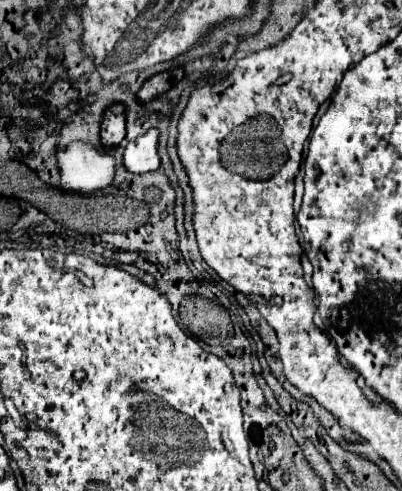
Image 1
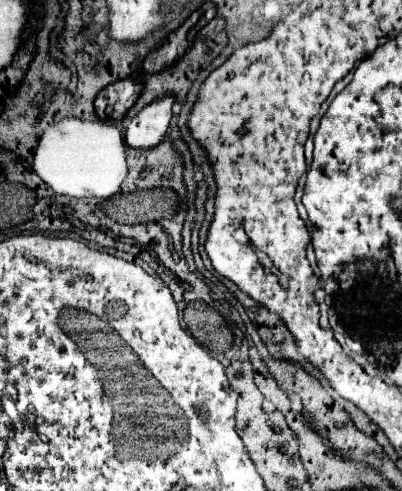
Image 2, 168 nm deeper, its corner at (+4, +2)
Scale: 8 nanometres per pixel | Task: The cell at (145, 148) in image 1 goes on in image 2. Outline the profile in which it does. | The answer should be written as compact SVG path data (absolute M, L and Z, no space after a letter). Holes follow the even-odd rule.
M166 96L142 108L128 122L126 144L130 148L140 148L140 150L156 148L168 132L168 124L172 118L172 104L174 104L174 98Z

